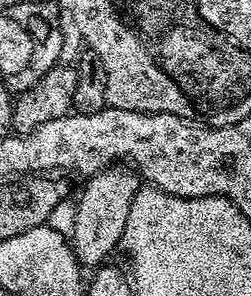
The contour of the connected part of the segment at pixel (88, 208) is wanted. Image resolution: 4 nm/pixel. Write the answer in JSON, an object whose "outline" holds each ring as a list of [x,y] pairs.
{"outline":[[[116,163],[100,173],[86,178],[79,201],[74,202],[75,219],[71,224],[69,240],[75,250],[80,266],[98,267],[108,260],[114,249],[120,248],[125,231],[125,219],[129,219],[131,204],[141,188],[141,179],[136,170],[127,163]]]}

